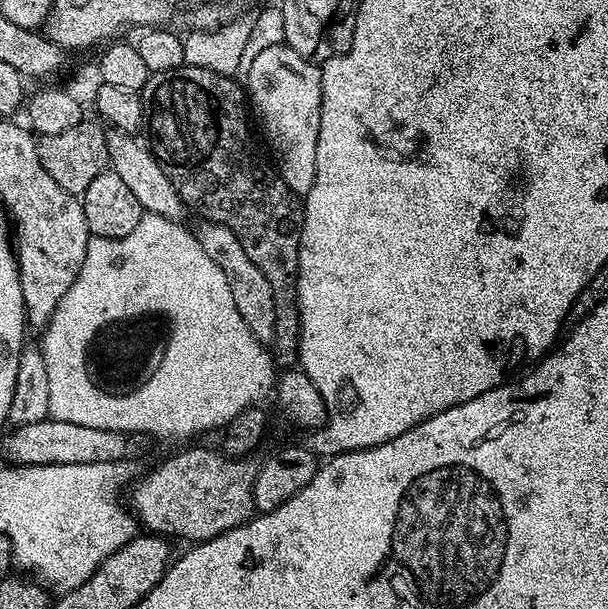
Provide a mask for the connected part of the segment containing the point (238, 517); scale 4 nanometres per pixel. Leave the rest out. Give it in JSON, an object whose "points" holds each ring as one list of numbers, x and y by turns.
{"points":[[196,446,193,450,184,450,181,454,166,459,157,470,150,471,132,490,131,509,135,517,152,529,149,531,160,536,173,534,176,538,185,538,188,544,205,542,226,533,227,530,243,526,253,517,256,510,254,480,258,469,257,463,255,461,252,463,248,458,230,458,219,449,216,450]]}

